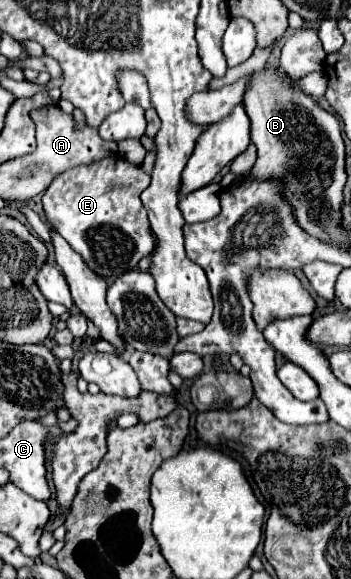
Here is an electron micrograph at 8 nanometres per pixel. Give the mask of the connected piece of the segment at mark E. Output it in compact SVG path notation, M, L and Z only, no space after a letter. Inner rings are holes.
M120 155L68 169L58 175L42 195L46 223L82 255L94 273L100 277L118 277L154 249L146 209L140 201L148 185L150 175Z

